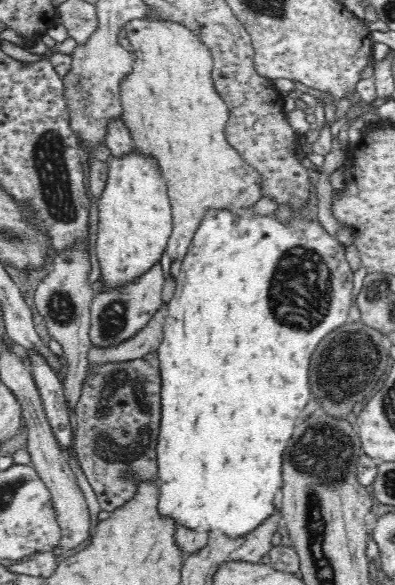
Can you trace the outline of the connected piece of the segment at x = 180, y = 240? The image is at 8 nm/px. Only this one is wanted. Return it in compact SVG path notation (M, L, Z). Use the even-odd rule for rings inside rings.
M143 16L141 18L134 18L133 21L127 22L125 26L125 40L129 42L129 51L133 54L135 58L135 64L131 68L131 73L127 74L126 78L123 78L121 82L121 99L122 99L122 113L120 116L127 126L127 129L132 135L134 141L134 146L136 150L142 154L142 156L150 156L154 158L156 164L160 168L160 174L164 178L168 192L168 200L170 201L170 207L172 208L172 223L173 229L170 232L169 241L167 241L166 250L171 256L171 260L178 258L182 260L186 256L187 249L190 248L191 241L193 241L194 234L198 230L198 226L203 221L207 210L219 210L227 209L230 212L234 212L236 216L242 216L243 213L249 212L252 209L254 204L262 197L260 192L260 174L256 172L255 169L251 168L251 165L247 164L247 161L243 160L243 157L240 156L235 149L229 144L229 141L225 137L226 122L228 121L229 109L223 100L223 97L219 96L215 90L214 81L212 80L212 71L214 70L214 62L211 59L211 51L207 48L207 45L203 44L191 30L187 29L185 26L180 25L179 22L171 21L159 21L159 18L147 18ZM239 168L245 168L247 175L237 176L235 170Z

